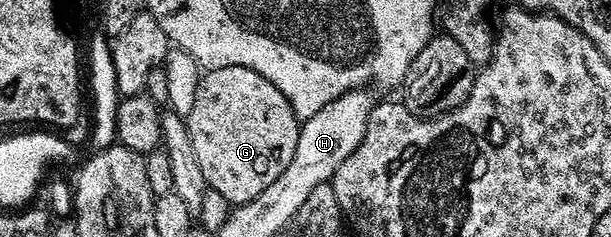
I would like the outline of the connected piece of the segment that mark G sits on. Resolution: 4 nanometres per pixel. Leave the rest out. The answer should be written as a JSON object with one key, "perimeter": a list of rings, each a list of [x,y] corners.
{"perimeter":[[[238,66],[213,68],[199,77],[197,97],[194,98],[194,106],[186,117],[186,123],[198,166],[202,166],[205,185],[218,190],[218,194],[222,194],[222,198],[226,198],[232,206],[258,198],[258,194],[262,194],[262,190],[266,190],[266,186],[273,184],[282,170],[286,170],[286,166],[294,158],[301,125],[290,102],[284,97],[282,90],[278,90],[278,86],[266,82],[262,74]]]}

